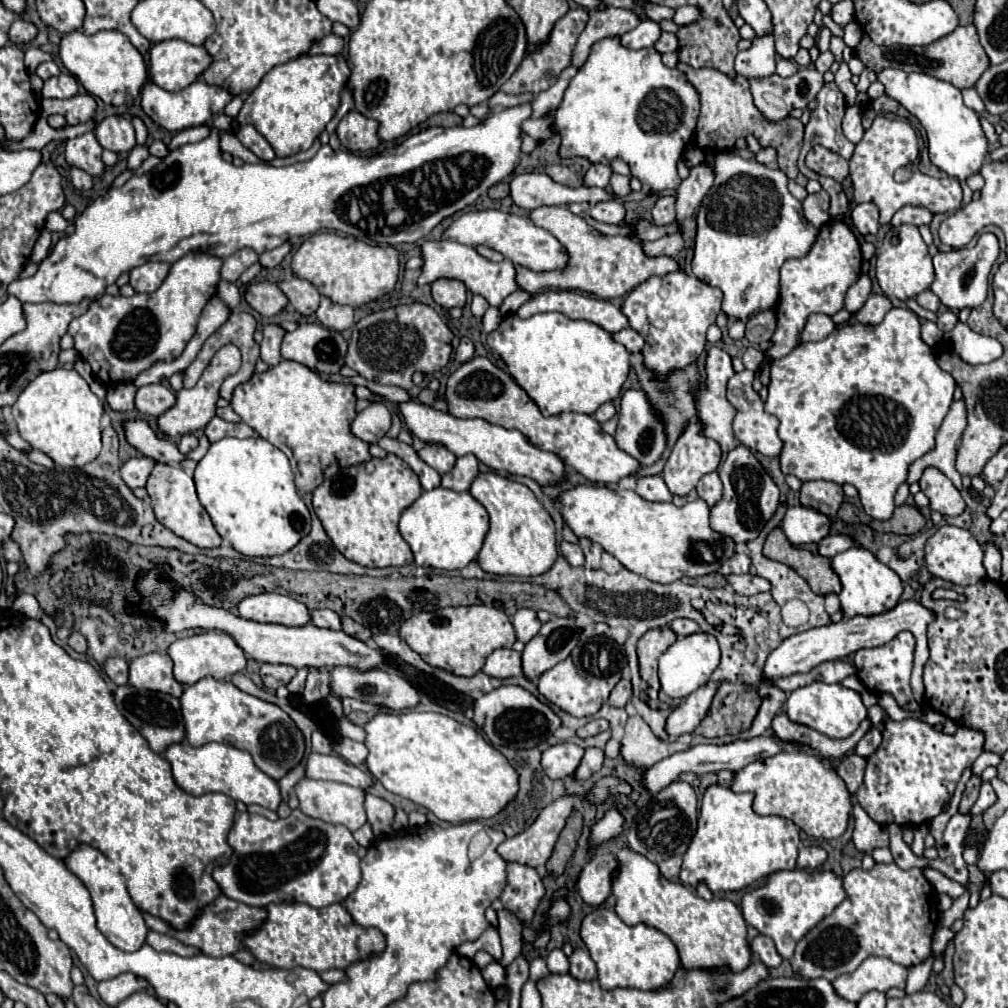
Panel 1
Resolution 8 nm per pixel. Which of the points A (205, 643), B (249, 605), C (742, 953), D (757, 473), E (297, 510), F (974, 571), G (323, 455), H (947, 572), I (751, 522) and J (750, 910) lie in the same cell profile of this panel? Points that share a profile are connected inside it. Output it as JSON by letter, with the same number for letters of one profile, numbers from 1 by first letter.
{"A":1,"B":2,"C":3,"D":4,"E":5,"F":6,"G":7,"H":6,"I":4,"J":8}

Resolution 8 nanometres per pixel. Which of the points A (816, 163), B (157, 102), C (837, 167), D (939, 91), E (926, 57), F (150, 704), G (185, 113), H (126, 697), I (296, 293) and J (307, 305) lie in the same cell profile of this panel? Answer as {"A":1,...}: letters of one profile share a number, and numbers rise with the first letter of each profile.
{"A":1,"B":2,"C":1,"D":3,"E":4,"F":5,"G":2,"H":5,"I":6,"J":6}

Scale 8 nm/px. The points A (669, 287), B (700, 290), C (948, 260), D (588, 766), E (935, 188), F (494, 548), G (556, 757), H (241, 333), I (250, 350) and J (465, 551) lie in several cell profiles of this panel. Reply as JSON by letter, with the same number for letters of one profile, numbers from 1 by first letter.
{"A":1,"B":1,"C":2,"D":3,"E":4,"F":5,"G":6,"H":7,"I":7,"J":8}

